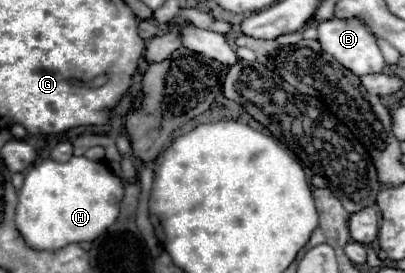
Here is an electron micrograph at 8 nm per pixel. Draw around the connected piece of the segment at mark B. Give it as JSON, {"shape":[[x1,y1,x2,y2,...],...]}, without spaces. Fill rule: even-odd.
{"shape":[[350,17,350,19,326,19,318,23,318,43,326,53,330,53,340,65,350,69,356,75,366,75,366,73,382,73,386,69,386,61,382,57,382,51,378,47,378,39,374,33,370,33,368,25,360,17]]}

